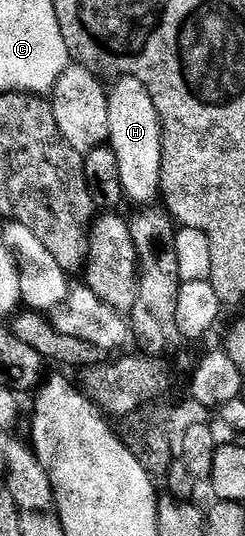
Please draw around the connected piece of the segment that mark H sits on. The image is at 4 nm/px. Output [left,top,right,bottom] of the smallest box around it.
[107,76,161,204]

